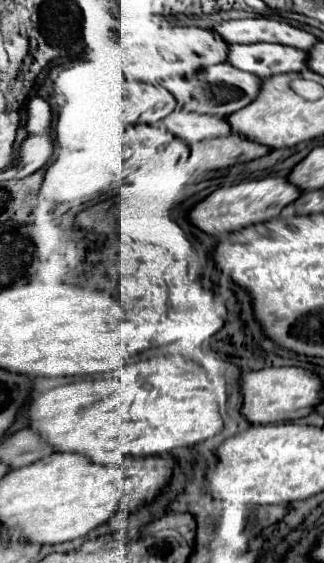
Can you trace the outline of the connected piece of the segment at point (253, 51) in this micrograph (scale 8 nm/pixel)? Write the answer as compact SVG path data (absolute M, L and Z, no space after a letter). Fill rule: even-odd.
M275 43L229 45L229 63L263 79L279 73L301 73L307 69L307 53Z

